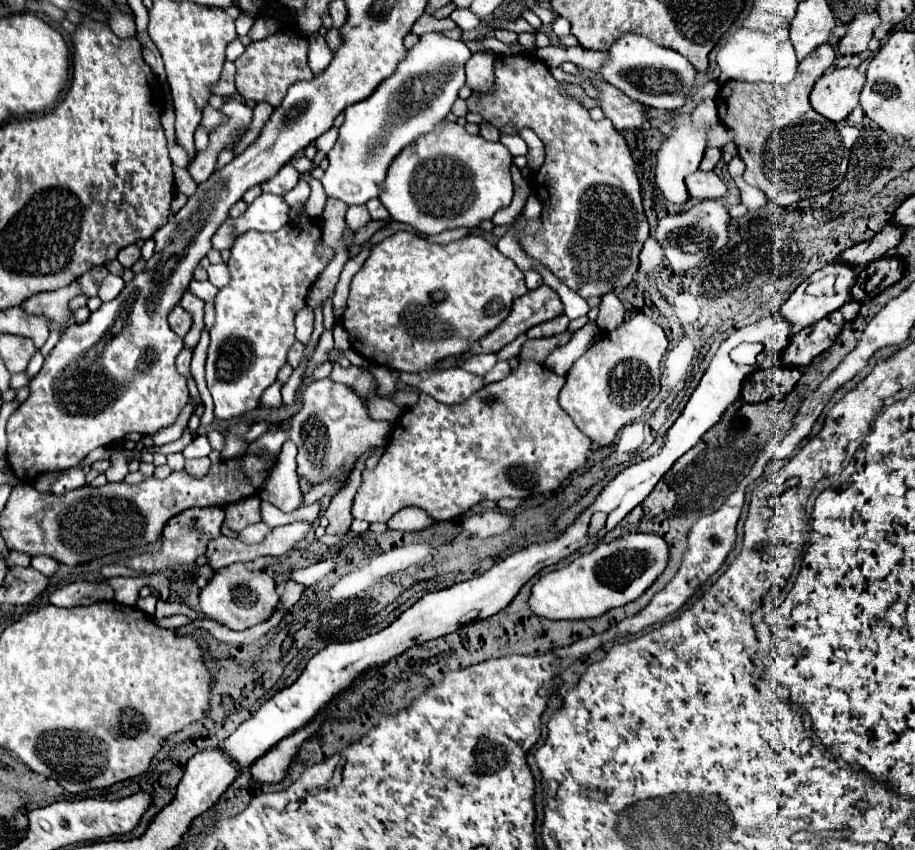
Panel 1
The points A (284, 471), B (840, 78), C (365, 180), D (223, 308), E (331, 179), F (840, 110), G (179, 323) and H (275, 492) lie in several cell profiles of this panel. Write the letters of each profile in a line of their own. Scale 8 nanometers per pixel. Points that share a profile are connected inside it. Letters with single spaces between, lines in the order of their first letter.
A H
B F
C E
D
G

